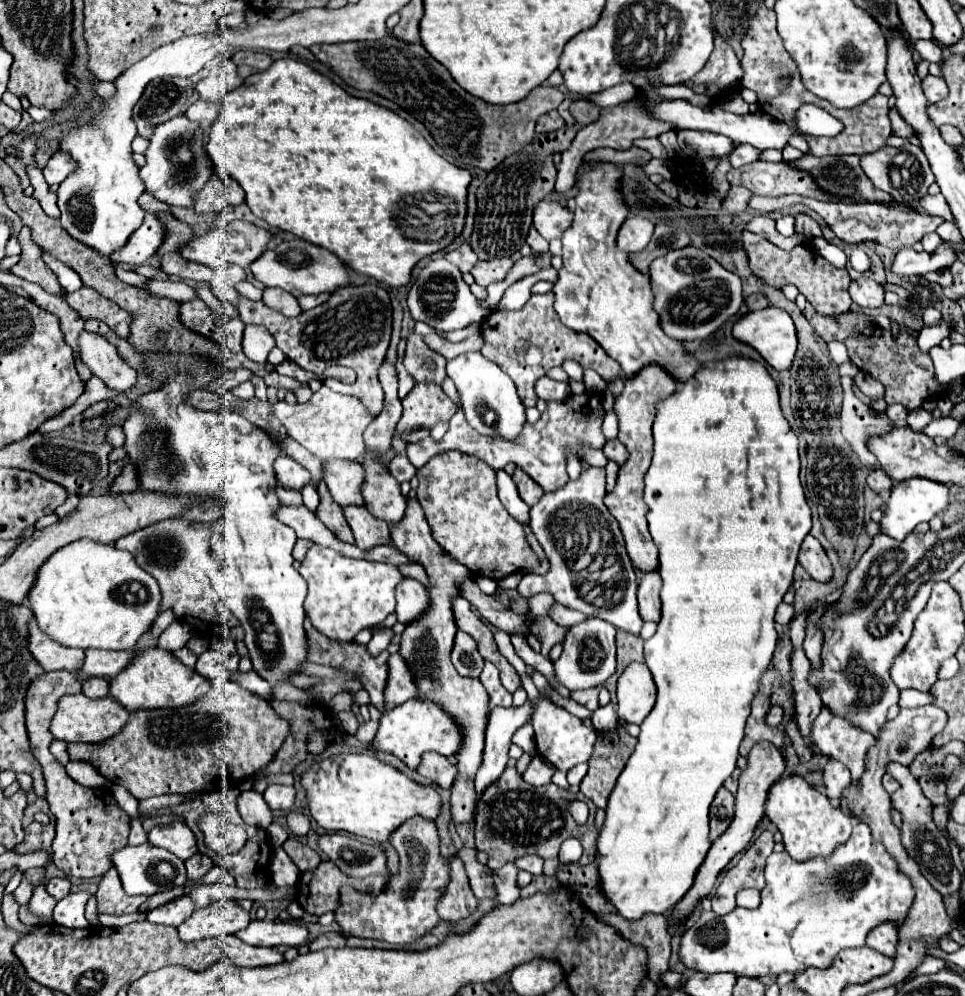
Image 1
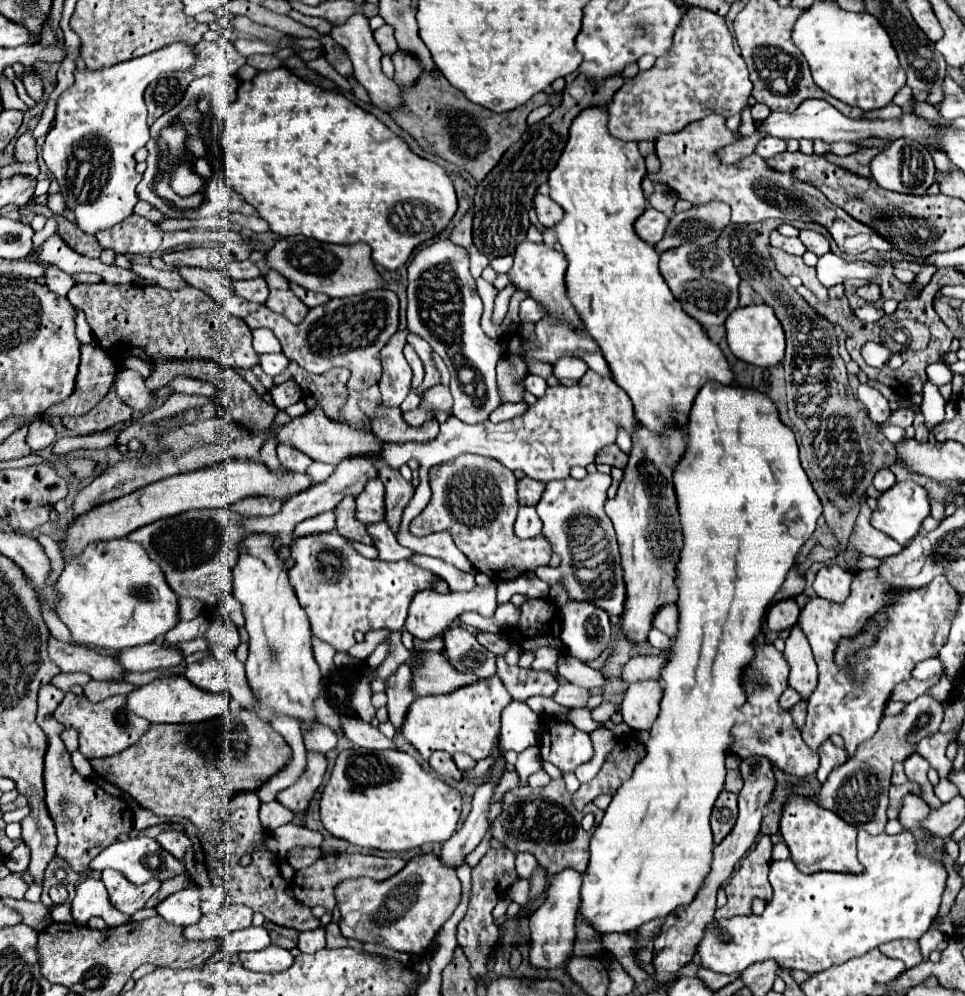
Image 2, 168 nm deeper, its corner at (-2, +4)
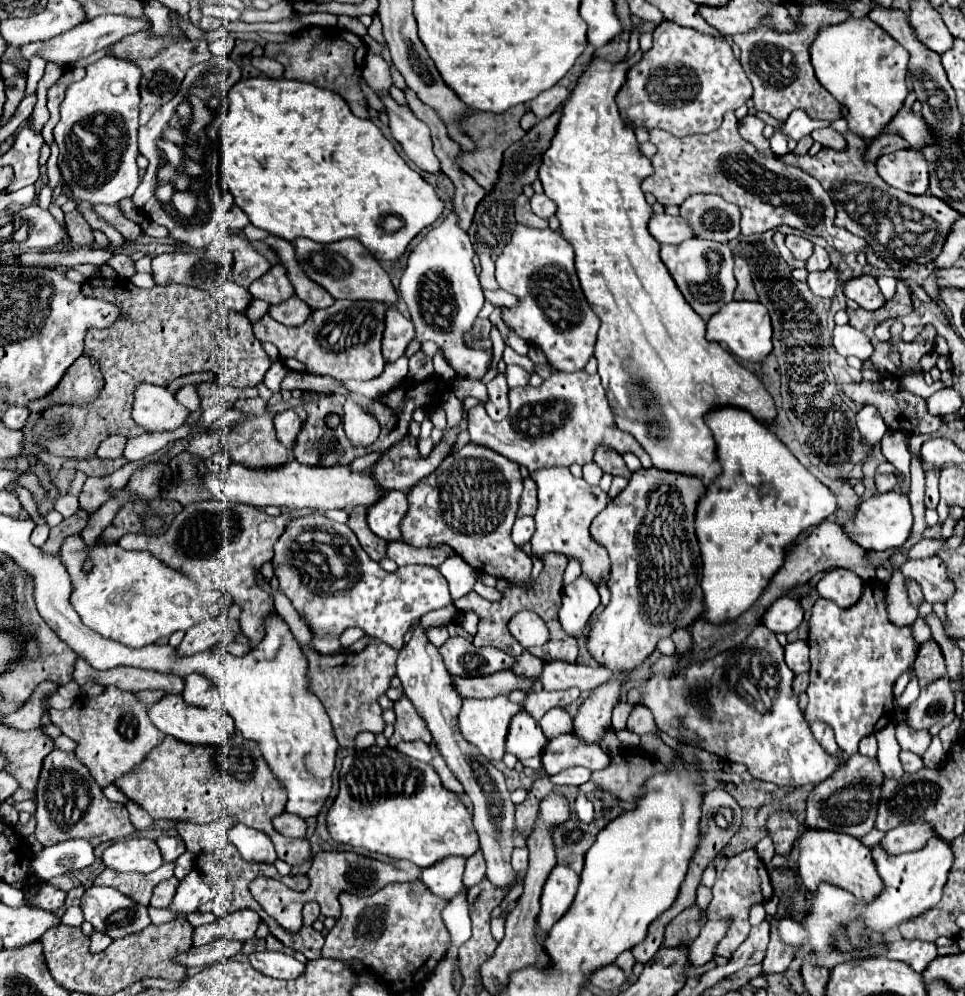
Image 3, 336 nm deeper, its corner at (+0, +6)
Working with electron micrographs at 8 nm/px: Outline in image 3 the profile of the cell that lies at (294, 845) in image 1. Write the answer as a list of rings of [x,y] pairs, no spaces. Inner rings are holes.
[[[235,732],[227,746],[219,748],[189,746],[167,736],[131,774],[117,780],[117,788],[153,818],[193,824],[209,824],[221,816],[233,816],[235,808],[237,812],[243,812],[241,806],[247,806],[249,812],[249,806],[255,806],[255,812],[259,812],[259,830],[263,830],[273,840],[275,852],[283,862],[297,866],[309,858],[311,846],[307,840],[289,840],[275,832],[271,818],[285,810],[287,794],[279,788],[257,744],[245,740],[239,732]],[[219,770],[247,770],[247,782],[227,778]]]

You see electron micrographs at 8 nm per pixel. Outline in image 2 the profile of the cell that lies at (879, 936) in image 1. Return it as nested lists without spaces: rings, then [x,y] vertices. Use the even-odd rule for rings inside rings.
[[[895,940],[895,942],[885,942],[883,946],[879,946],[879,950],[889,956],[889,958],[897,958],[901,960],[905,966],[913,968],[921,962],[921,954],[919,954],[919,944],[911,942],[911,940]]]

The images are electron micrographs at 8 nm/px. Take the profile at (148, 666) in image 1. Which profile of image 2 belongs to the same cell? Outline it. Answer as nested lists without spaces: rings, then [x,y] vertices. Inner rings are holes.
[[[163,676],[163,678],[155,678],[155,682],[149,682],[145,686],[135,688],[133,692],[127,694],[127,706],[141,718],[149,720],[149,722],[201,722],[201,720],[209,720],[213,716],[221,716],[227,712],[231,702],[229,692],[223,694],[207,694],[207,690],[195,690],[195,686],[191,686],[191,682],[187,682],[185,676]]]

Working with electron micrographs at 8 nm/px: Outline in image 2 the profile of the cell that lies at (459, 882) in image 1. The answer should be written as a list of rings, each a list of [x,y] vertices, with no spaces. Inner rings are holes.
[[[491,848],[479,860],[479,864],[473,868],[473,882],[471,882],[471,892],[469,892],[469,906],[467,906],[465,918],[457,926],[457,942],[459,942],[459,946],[465,952],[465,956],[471,962],[471,974],[473,974],[475,980],[485,978],[485,974],[487,974],[487,968],[485,968],[487,952],[489,952],[491,946],[497,944],[497,934],[499,932],[497,932],[497,926],[493,922],[491,912],[493,912],[499,896],[515,880],[517,880],[517,874],[515,874],[515,854],[509,852],[507,848],[497,848],[497,850]]]

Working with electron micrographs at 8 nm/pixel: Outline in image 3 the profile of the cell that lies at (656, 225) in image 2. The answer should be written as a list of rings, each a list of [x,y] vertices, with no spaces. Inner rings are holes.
[[[655,214],[649,222],[649,232],[661,244],[681,244],[693,238],[693,228],[689,228],[689,222],[685,222],[681,216],[669,214]]]

